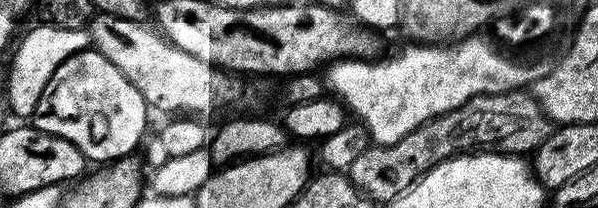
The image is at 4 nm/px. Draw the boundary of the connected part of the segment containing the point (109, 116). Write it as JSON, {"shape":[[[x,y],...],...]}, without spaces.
{"shape":[[[88,47],[69,55],[69,59],[53,71],[53,79],[49,79],[45,91],[41,91],[33,124],[49,135],[69,139],[69,143],[83,152],[88,162],[110,163],[120,157],[130,157],[136,152],[135,148],[140,148],[148,132],[147,113],[147,101],[136,87],[109,59],[95,48]]]}

